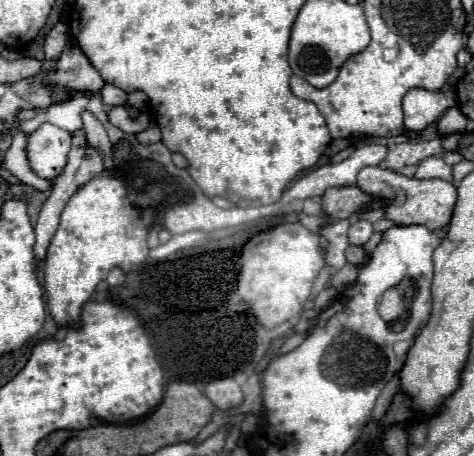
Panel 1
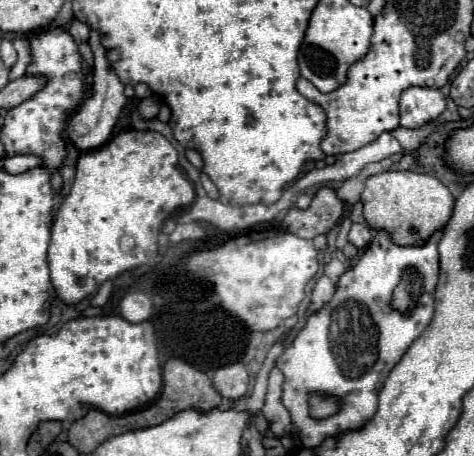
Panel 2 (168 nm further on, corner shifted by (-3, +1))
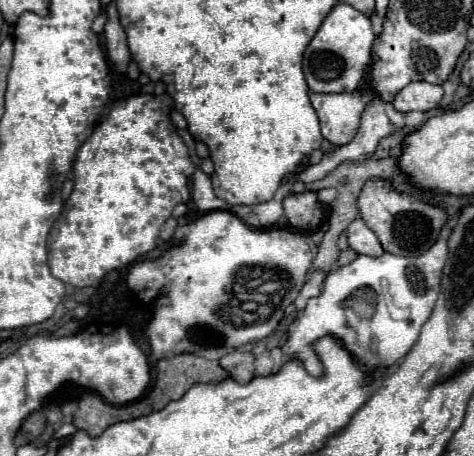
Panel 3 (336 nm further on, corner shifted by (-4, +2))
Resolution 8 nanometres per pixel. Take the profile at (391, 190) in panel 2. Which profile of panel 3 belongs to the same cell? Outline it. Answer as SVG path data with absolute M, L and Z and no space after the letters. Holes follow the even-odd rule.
M369 180L359 196L359 212L365 224L375 232L379 238L381 246L389 254L399 254L399 256L421 256L425 254L437 240L439 230L447 222L447 214L443 208L431 206L421 200L413 200L411 196L397 194L385 180ZM405 212L415 212L415 214L405 214Z

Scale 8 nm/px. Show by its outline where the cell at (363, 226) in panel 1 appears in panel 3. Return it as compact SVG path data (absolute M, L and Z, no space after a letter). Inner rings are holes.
M357 218L349 224L347 242L357 254L365 254L365 256L373 256L373 258L379 258L383 254L383 248L379 244L377 236L369 230L369 226L361 218Z

